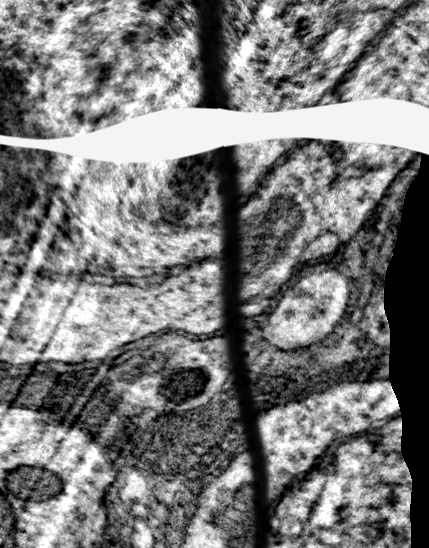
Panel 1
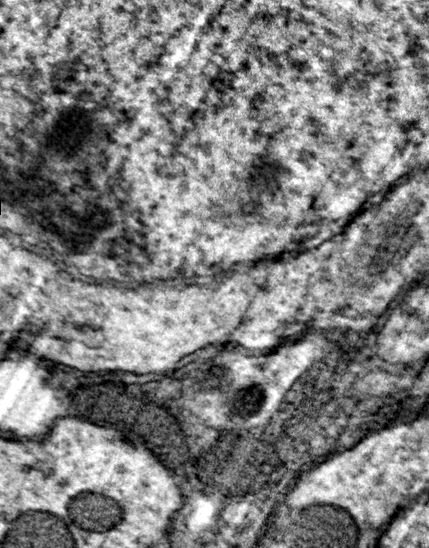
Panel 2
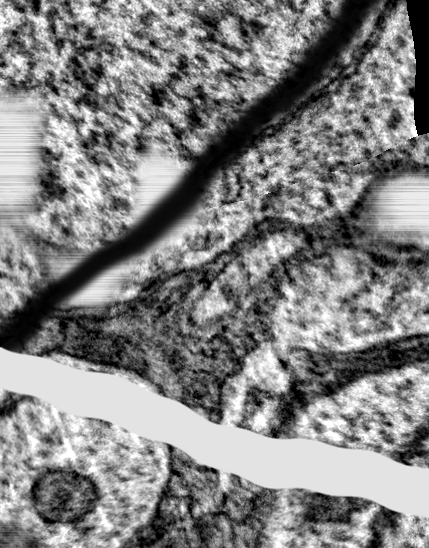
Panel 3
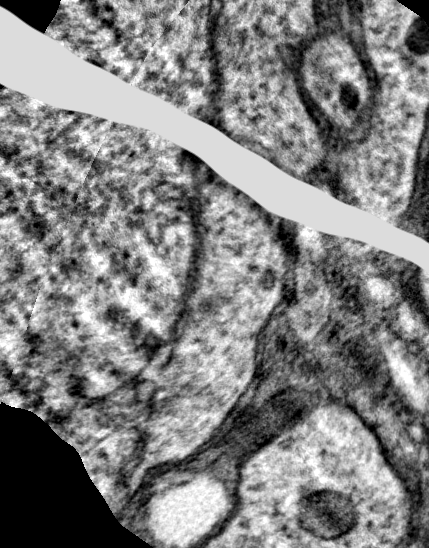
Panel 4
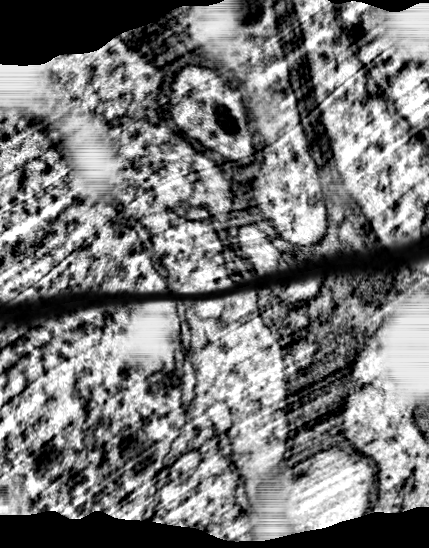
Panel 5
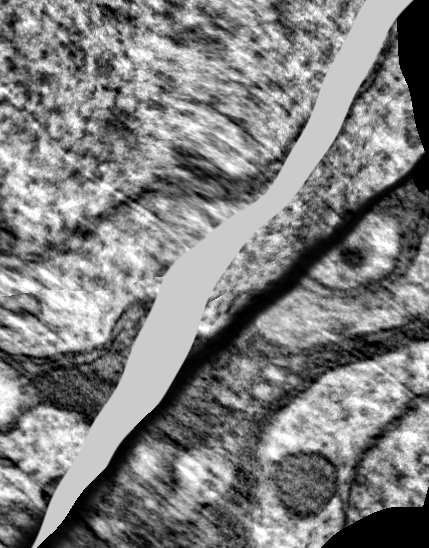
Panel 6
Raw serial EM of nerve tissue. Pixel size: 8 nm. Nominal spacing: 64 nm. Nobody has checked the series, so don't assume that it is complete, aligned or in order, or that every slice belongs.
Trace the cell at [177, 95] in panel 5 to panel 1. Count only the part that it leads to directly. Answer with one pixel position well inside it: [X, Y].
[310, 311]

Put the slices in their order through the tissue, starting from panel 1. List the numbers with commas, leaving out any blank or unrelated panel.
1, 2, 6, 5, 4, 3

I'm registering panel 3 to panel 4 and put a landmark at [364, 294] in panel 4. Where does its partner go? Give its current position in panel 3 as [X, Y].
[254, 358]

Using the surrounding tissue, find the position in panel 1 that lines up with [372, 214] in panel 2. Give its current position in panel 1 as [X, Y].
[249, 207]

